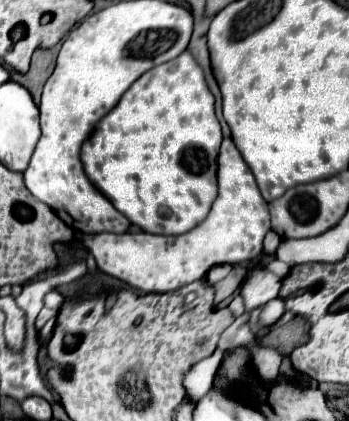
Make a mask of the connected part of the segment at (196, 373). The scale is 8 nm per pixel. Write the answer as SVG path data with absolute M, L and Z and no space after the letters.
M216 350L212 356L208 356L206 360L200 360L198 364L192 366L192 370L184 378L186 394L190 400L200 400L212 388L220 362L222 362L222 352Z

